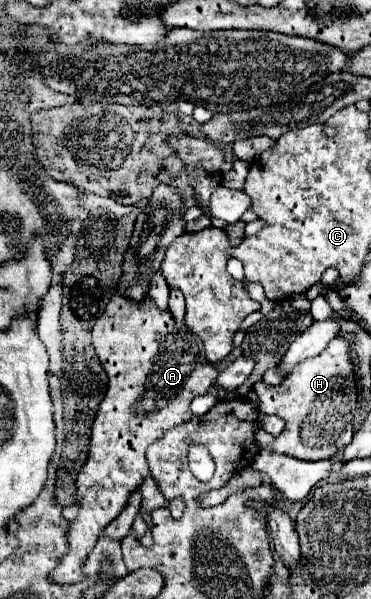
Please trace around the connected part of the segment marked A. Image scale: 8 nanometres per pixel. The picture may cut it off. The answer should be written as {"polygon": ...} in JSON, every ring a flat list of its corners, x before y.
{"polygon":[[112,295,112,299,110,299,110,303,106,305,106,309,104,309,104,313,102,313,102,317,98,317,98,321,94,323,94,327,92,327,92,345,94,345,94,349,96,349,96,355,100,357,100,361,102,361,102,365,104,365,104,369,106,369,106,373,108,373,108,391,106,391,106,397,104,397,104,401,100,403,100,409,98,409,98,415,96,415,96,419,94,419,94,425,92,425,92,437,90,437,90,451,88,451,88,461,86,461,86,465,82,467,82,471,80,471,80,475,78,475,78,481,76,481,76,485,78,485,78,489,76,489,76,495,78,495,78,503,82,505,80,507,80,513,78,513,78,517,70,523,70,531,68,531,68,541,70,541,70,549,68,549,68,553,62,557,62,561,60,561,60,565,56,567,56,571,52,573,52,579,56,581,56,583,78,583,78,581,82,581,84,579,84,575,82,575,82,563,84,563,84,559,86,559,86,555,90,553,90,549,96,545,96,539,102,535,102,531,104,531,104,527,110,523,110,521,114,521,116,519,116,515,120,515,120,511,124,509,124,505,126,505,126,501,128,501,128,497,130,497,130,493,146,479,146,477,150,477,150,469,148,469,148,465,146,465,146,457,144,457,144,451,148,449,148,445,152,445,156,439,160,439,162,435,164,435,164,431,168,431,170,427,174,427,174,425,180,425,180,423,184,423,184,421,188,421,190,417,192,417,192,411,190,411,190,401,194,399,194,397,198,397,198,395,204,395,204,393,208,393,208,389,214,385,214,379,218,377,218,369,206,359,206,355,204,355,204,347,202,347,202,341,198,339,198,335,194,335,192,331,188,331,186,329,186,325,184,323,176,323,174,321,174,317,172,317,172,313,168,311,168,309,158,309,156,305,154,305,154,301,150,301,150,299,144,299,142,303,134,303,130,297,122,297,122,295]]}

